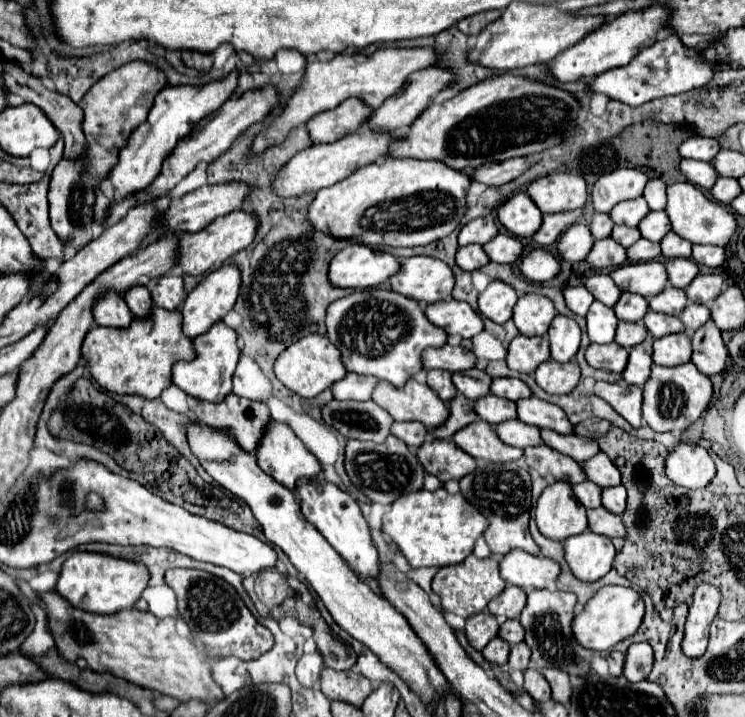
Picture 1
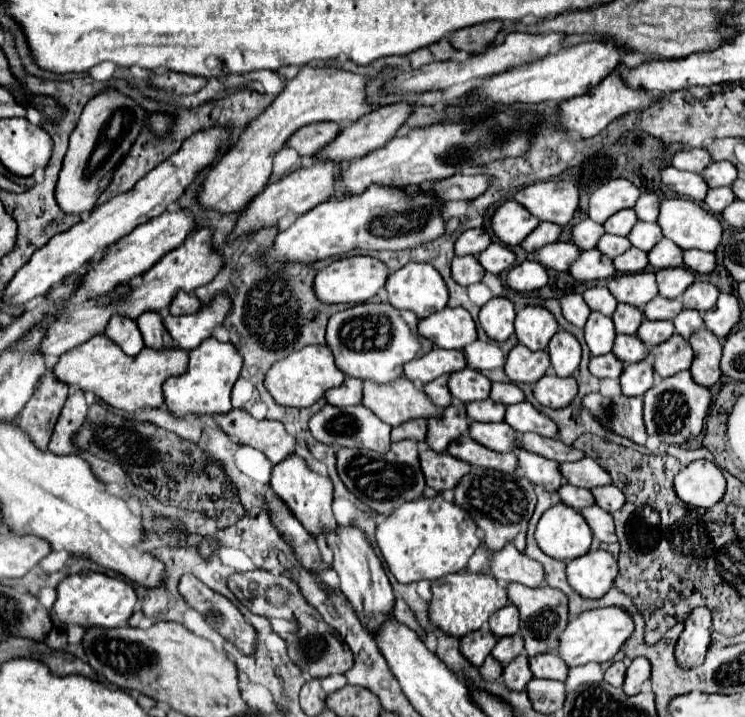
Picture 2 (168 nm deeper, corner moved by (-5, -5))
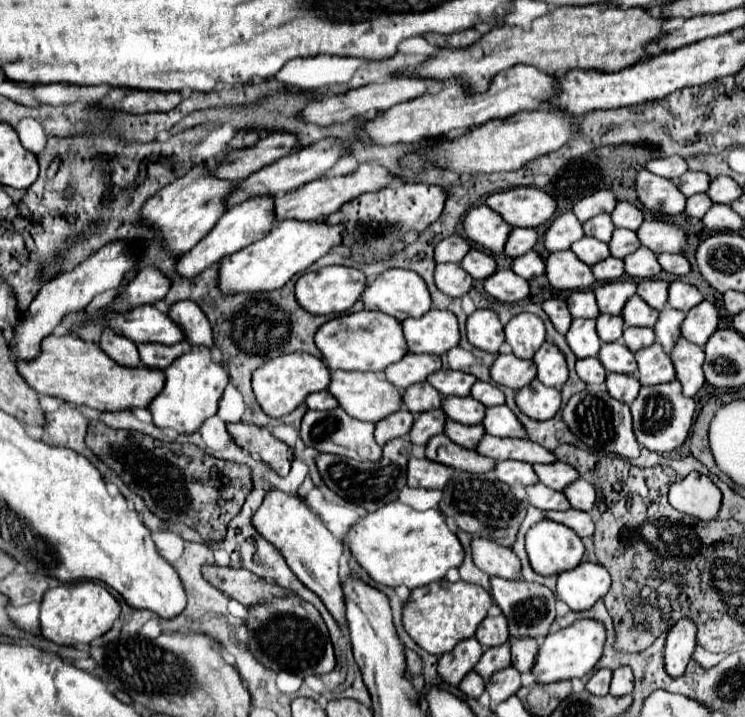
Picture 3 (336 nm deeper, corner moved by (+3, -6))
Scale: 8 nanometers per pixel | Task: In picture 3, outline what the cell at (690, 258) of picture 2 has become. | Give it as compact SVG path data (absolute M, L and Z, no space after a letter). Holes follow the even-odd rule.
M662 253L658 255L658 263L662 267L662 271L672 273L676 277L682 277L690 271L690 263L684 255L676 255L676 253Z

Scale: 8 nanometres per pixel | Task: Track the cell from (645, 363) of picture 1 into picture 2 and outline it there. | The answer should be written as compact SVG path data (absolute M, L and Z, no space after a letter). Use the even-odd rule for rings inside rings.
M642 360L630 366L624 366L620 376L620 386L624 396L644 396L650 386L654 386L654 366L650 360Z

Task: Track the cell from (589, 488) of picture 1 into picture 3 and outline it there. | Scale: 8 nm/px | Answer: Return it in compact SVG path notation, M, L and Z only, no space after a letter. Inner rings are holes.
M534 483L530 487L526 487L528 493L528 503L540 511L566 511L570 509L568 499L564 497L564 493L560 491L552 491L550 487L542 485L542 483Z

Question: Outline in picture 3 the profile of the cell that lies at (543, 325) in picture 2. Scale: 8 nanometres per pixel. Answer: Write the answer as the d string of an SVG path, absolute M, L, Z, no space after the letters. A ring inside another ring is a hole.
M518 313L514 315L508 325L504 327L506 343L510 345L512 353L520 359L532 359L534 353L544 343L544 321L532 313Z

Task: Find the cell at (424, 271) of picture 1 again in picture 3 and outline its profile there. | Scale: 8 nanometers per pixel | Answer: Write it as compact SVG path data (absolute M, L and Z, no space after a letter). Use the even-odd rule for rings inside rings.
M388 269L368 283L362 295L364 309L382 311L398 321L422 317L430 311L430 293L422 277L406 269Z

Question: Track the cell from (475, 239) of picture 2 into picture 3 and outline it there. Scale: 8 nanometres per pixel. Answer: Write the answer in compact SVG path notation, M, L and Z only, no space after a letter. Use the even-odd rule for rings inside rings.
M450 235L436 245L434 259L436 263L460 263L468 251L470 251L470 245L464 237Z

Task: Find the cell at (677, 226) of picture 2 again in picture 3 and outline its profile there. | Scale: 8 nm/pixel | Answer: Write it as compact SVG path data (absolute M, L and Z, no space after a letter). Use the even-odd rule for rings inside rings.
M644 221L636 231L640 245L658 253L680 253L686 245L686 233L682 227L664 221Z

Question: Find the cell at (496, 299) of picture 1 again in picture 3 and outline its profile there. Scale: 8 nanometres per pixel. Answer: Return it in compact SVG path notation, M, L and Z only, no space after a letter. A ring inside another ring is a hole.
M478 309L466 323L468 343L486 353L498 353L504 343L504 327L492 309Z

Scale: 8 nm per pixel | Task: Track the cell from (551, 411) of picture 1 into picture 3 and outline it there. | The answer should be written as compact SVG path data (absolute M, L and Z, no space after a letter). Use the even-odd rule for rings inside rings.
M506 405L488 407L482 425L486 433L496 437L518 437L518 439L526 437L526 429L520 425L516 415Z

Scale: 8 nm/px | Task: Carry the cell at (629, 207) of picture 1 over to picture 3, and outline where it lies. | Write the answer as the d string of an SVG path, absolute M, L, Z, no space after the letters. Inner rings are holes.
M602 213L602 215L598 215L598 217L584 223L584 235L596 237L596 239L600 239L604 243L610 241L612 231L614 231L614 225L612 225L612 219L610 219L608 213Z

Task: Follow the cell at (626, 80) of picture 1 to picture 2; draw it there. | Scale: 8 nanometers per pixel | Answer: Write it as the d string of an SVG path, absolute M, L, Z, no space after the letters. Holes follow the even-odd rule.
M612 72L584 96L576 96L560 104L560 126L566 132L580 134L580 138L592 138L598 132L602 132L612 120L628 112L638 112L646 106L654 106L654 102L658 102L658 98L664 96L668 94L650 94L650 90L630 90L630 86L626 86L626 82L622 82L622 78L618 78L618 74Z

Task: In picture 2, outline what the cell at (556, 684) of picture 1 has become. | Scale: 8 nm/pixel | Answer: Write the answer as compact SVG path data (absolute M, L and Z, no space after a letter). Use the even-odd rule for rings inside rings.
M540 654L530 658L530 668L536 678L548 678L560 682L566 682L568 678L568 666L556 654Z

